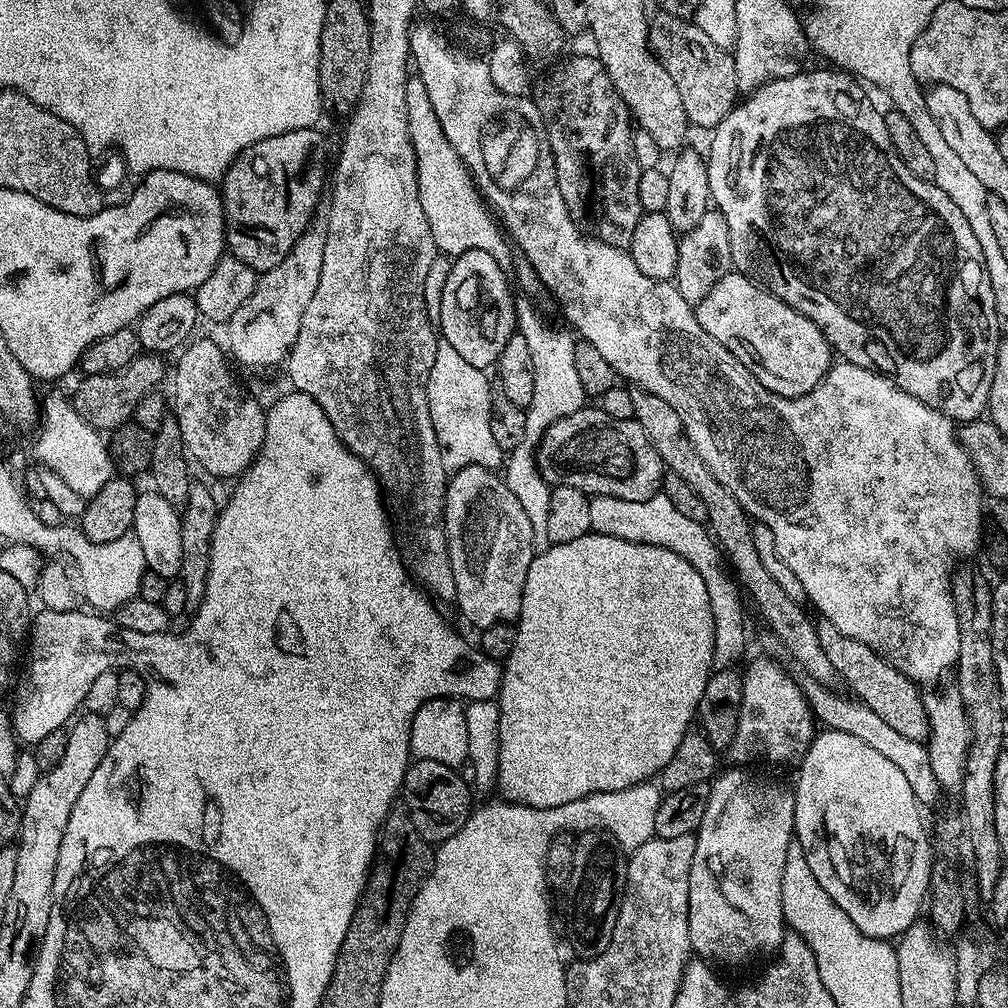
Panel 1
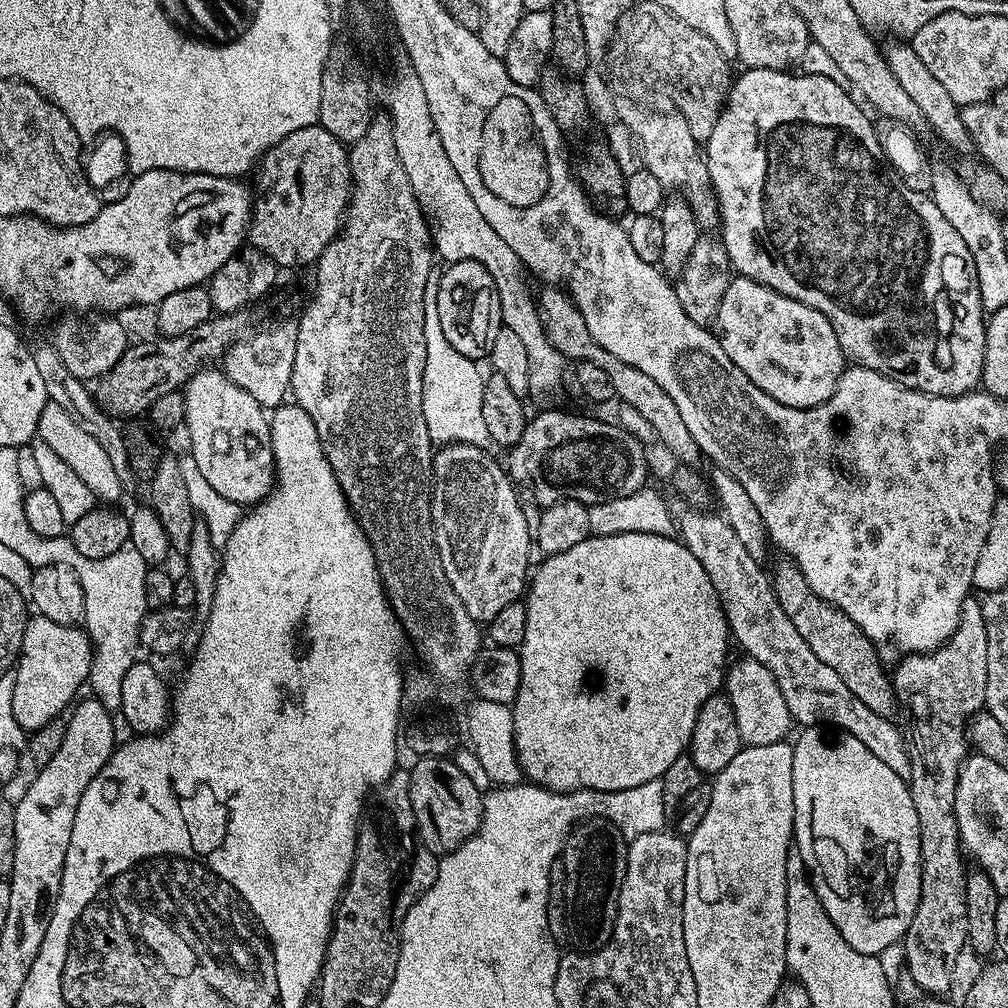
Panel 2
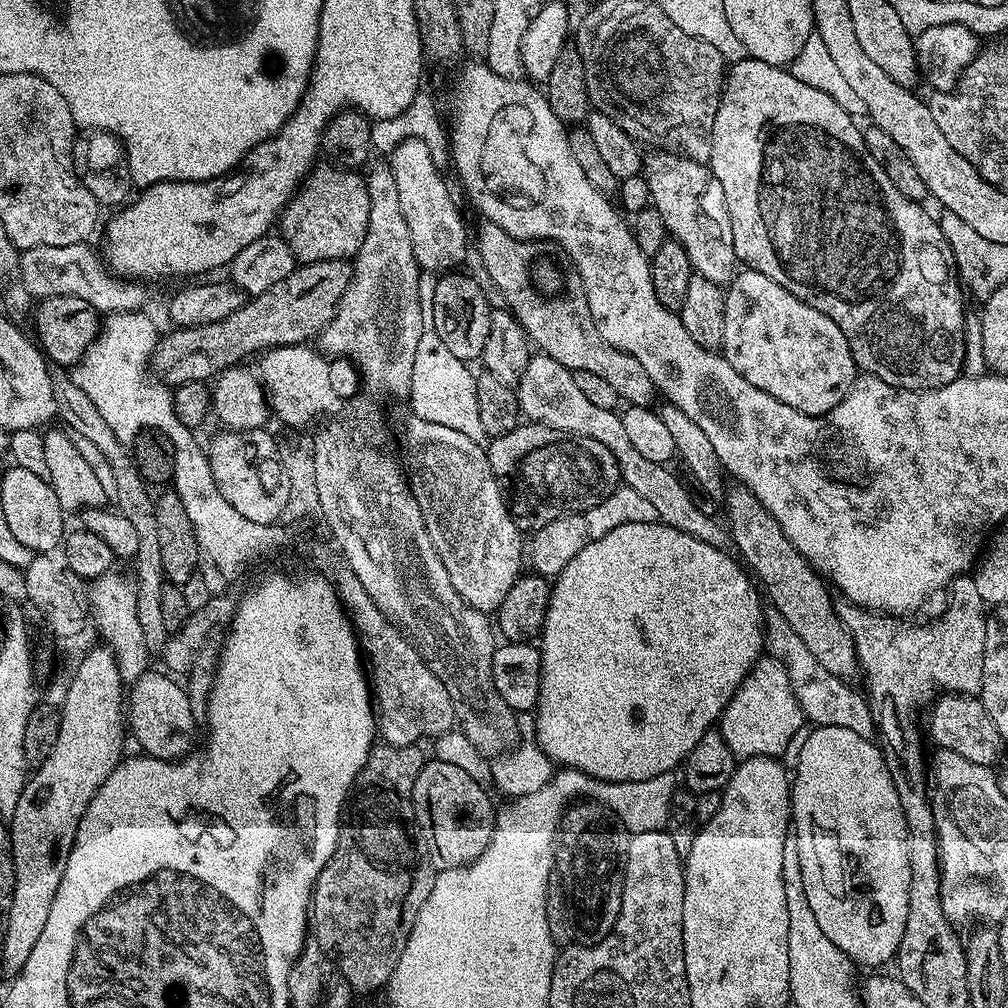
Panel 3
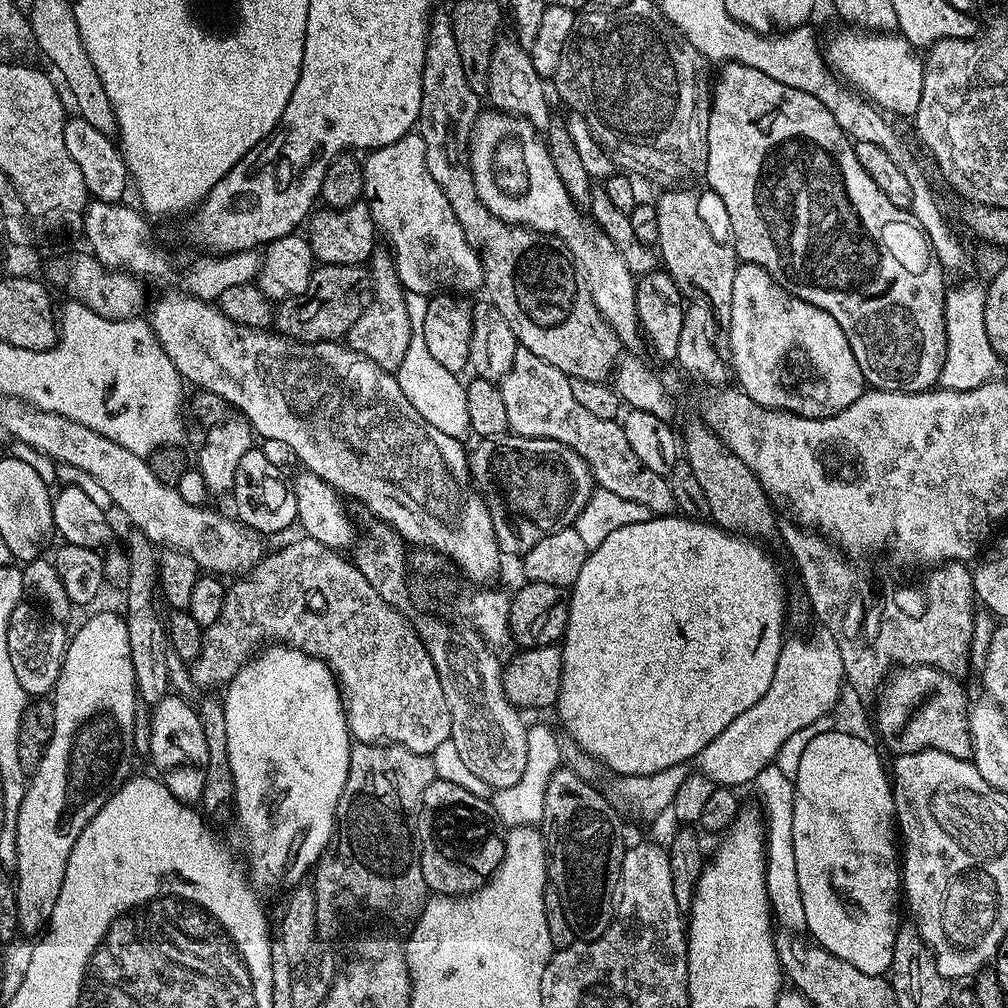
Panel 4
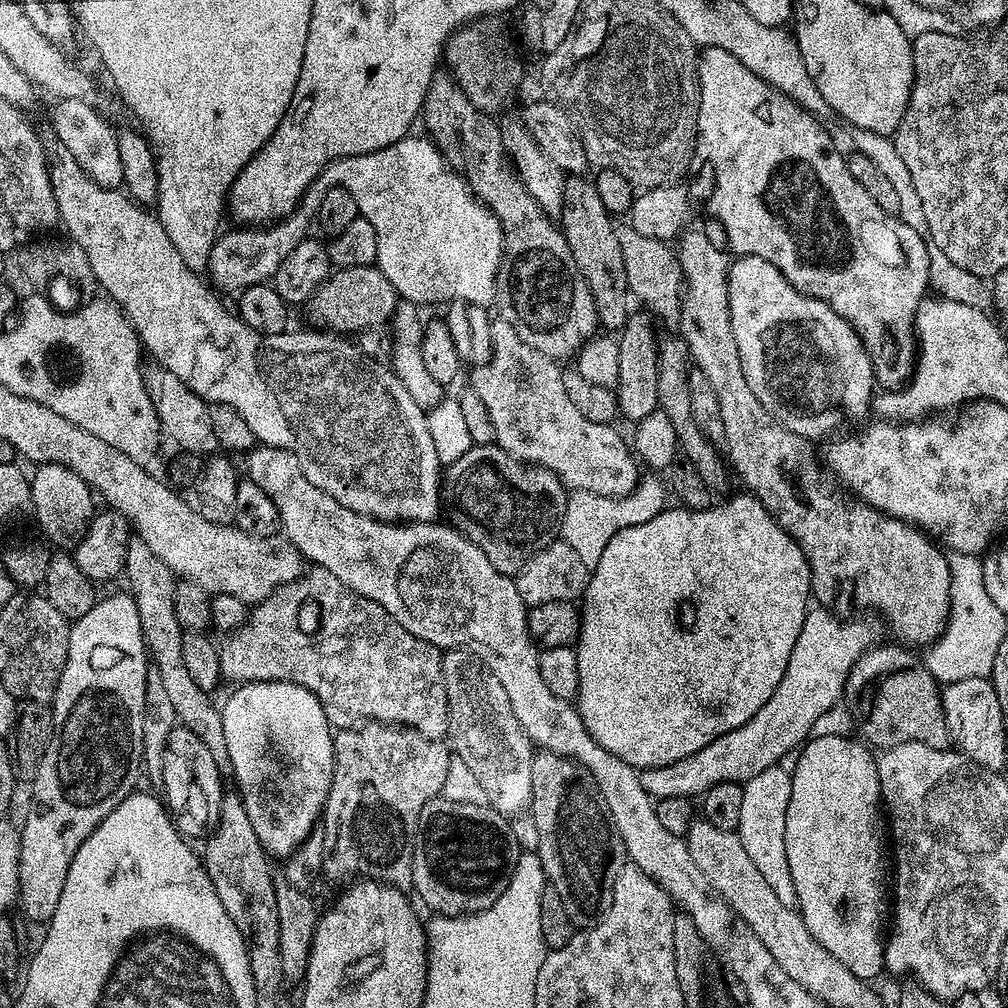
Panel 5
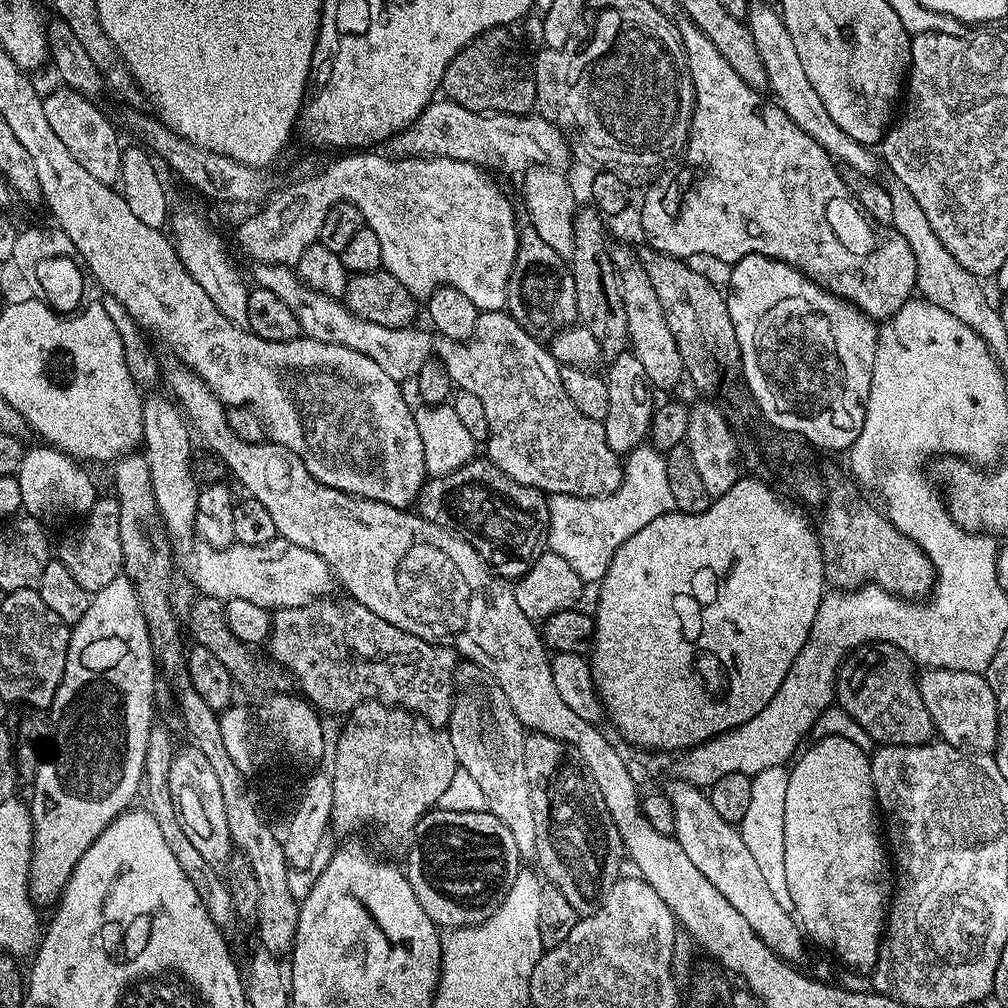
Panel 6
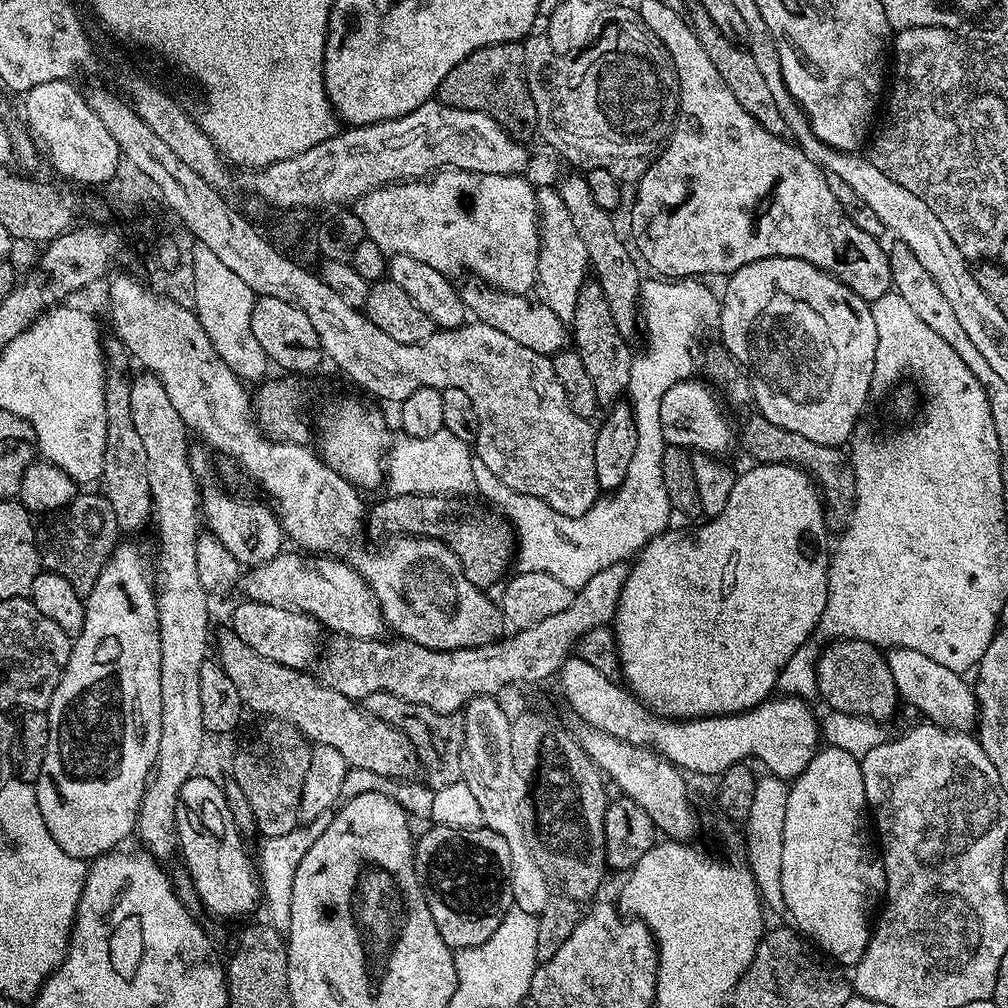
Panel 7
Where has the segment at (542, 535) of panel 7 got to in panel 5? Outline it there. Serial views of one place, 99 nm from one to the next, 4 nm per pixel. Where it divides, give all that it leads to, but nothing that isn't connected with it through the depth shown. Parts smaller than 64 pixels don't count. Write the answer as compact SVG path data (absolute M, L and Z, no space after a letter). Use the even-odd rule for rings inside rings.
M648 475L641 479L629 496L569 499L558 532L567 544L574 546L574 550L578 550L578 558L582 558L582 562L586 562L589 570L595 568L598 558L602 558L602 550L606 550L606 542L610 542L610 538L614 538L614 534L618 534L618 530L626 530L630 526L642 526L640 512L642 514L648 512L648 498L666 498L665 481L663 484L656 477L659 475Z

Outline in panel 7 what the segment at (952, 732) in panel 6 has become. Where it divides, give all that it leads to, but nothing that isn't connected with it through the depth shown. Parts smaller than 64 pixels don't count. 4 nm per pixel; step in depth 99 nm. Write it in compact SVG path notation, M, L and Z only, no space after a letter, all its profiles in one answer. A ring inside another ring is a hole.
M893 648L887 651L887 664L894 677L897 695L916 708L929 723L953 731L970 732L979 719L979 708L973 685L961 673L939 665L934 658L909 648Z

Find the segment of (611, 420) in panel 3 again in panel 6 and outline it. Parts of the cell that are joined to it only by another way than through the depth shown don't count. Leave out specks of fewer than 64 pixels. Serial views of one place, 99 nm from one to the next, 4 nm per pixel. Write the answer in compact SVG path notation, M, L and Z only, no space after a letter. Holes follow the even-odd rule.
M507 311L481 312L476 323L476 332L472 335L471 340L444 342L441 345L438 359L444 365L445 370L448 371L448 376L452 379L453 385L457 389L474 394L482 402L482 407L486 414L486 422L488 423L488 439L486 441L486 447L488 447L488 452L486 452L487 459L494 461L506 475L514 478L514 482L525 484L531 488L539 488L545 494L566 494L567 496L577 498L599 498L608 495L608 493L614 490L618 490L618 486L624 480L622 460L614 450L610 450L610 446L606 442L603 423L594 418L586 418L586 414L581 414L575 408L574 402L570 402L566 389L562 386L562 378L560 377L561 365L557 363L557 360L551 355L549 349L537 337L531 336L515 318L508 315Z

